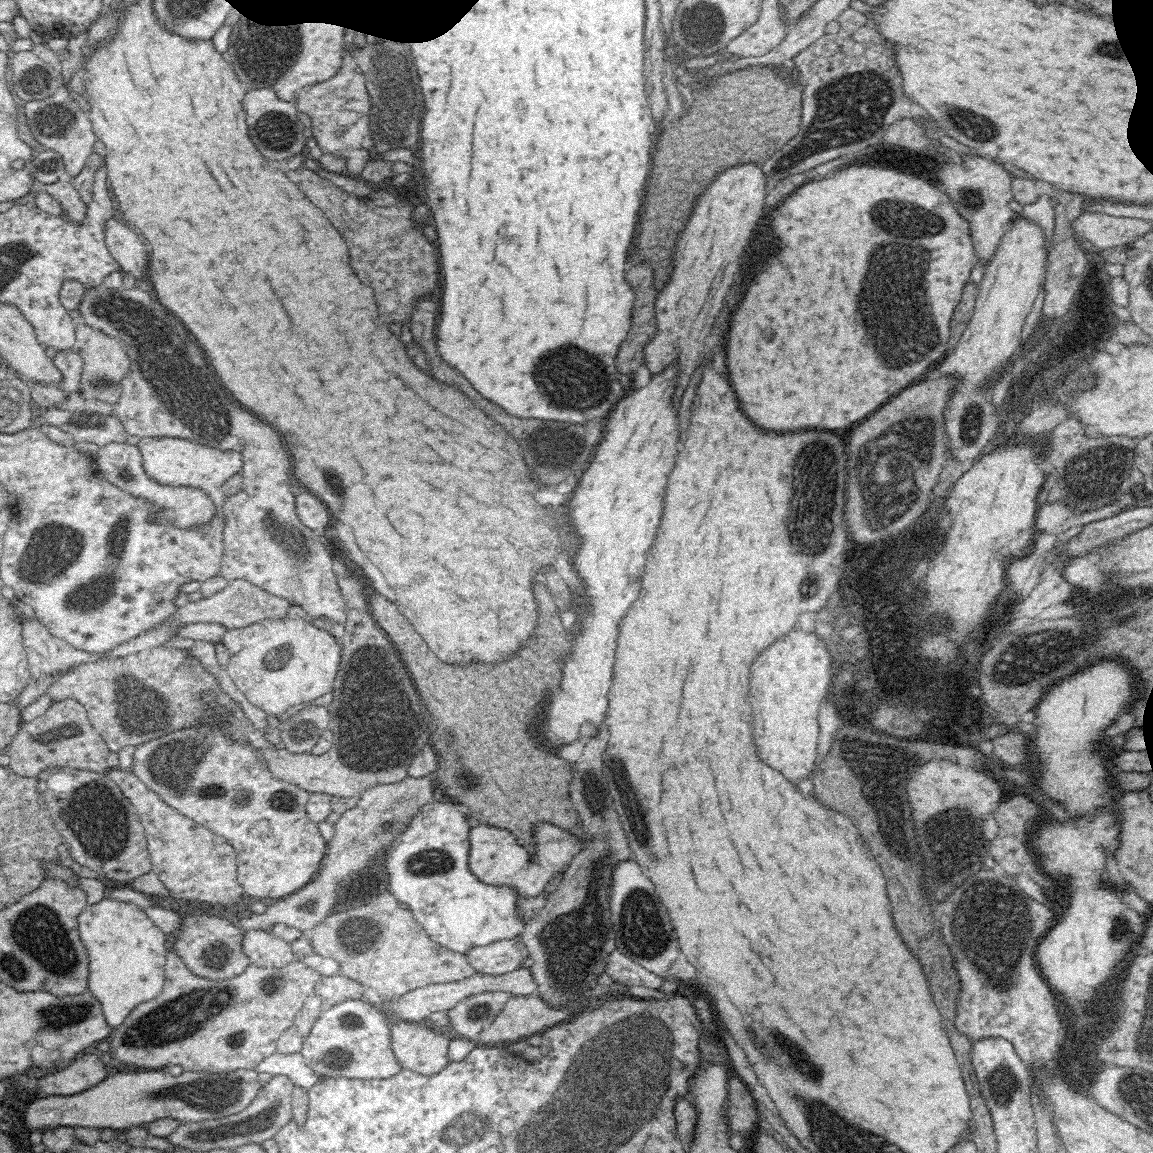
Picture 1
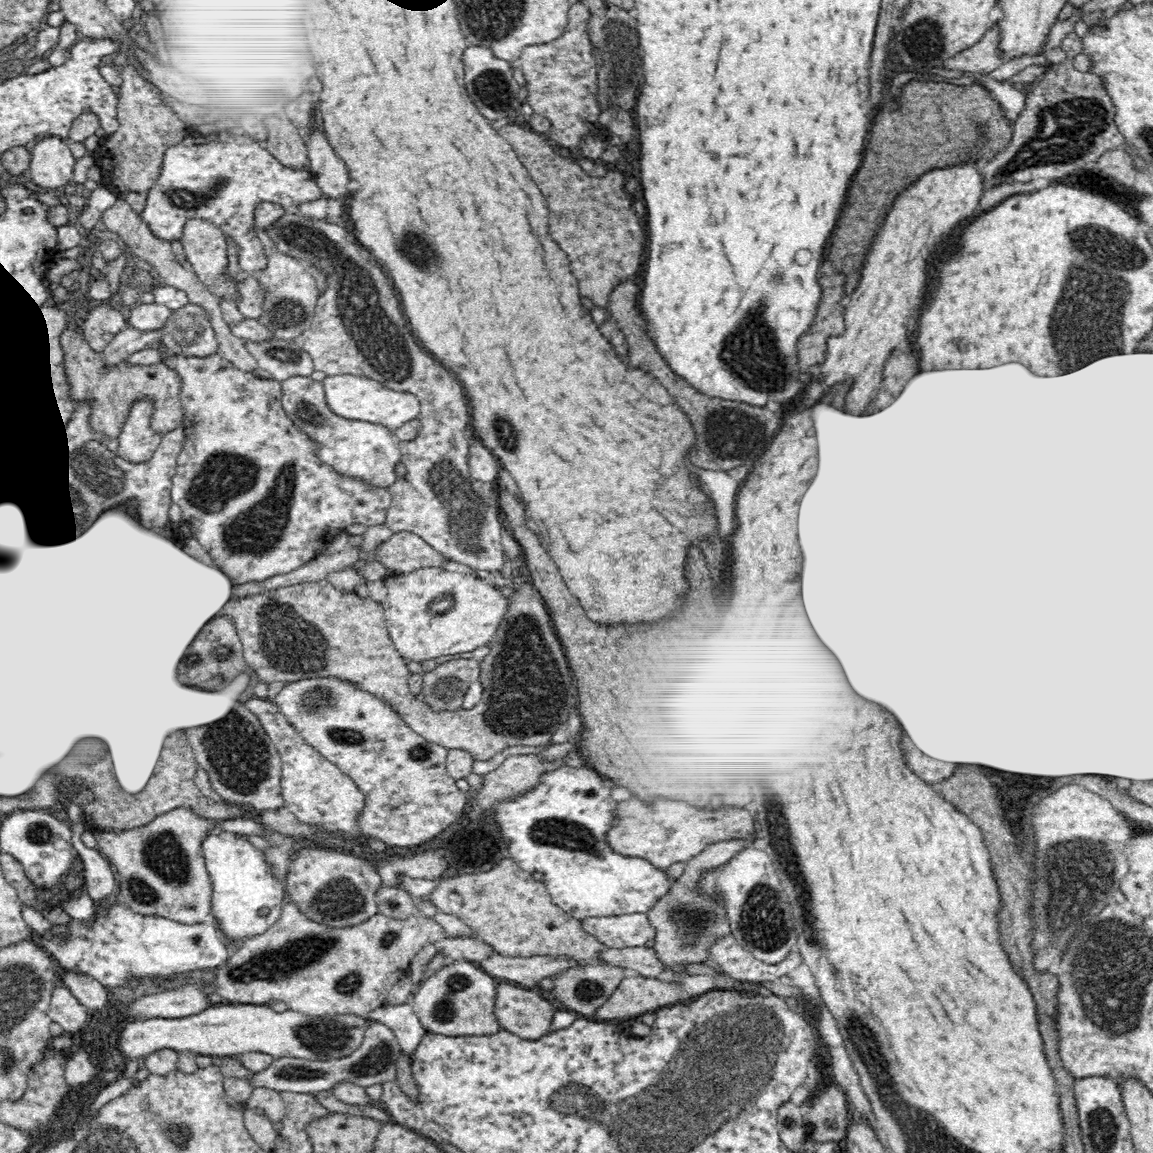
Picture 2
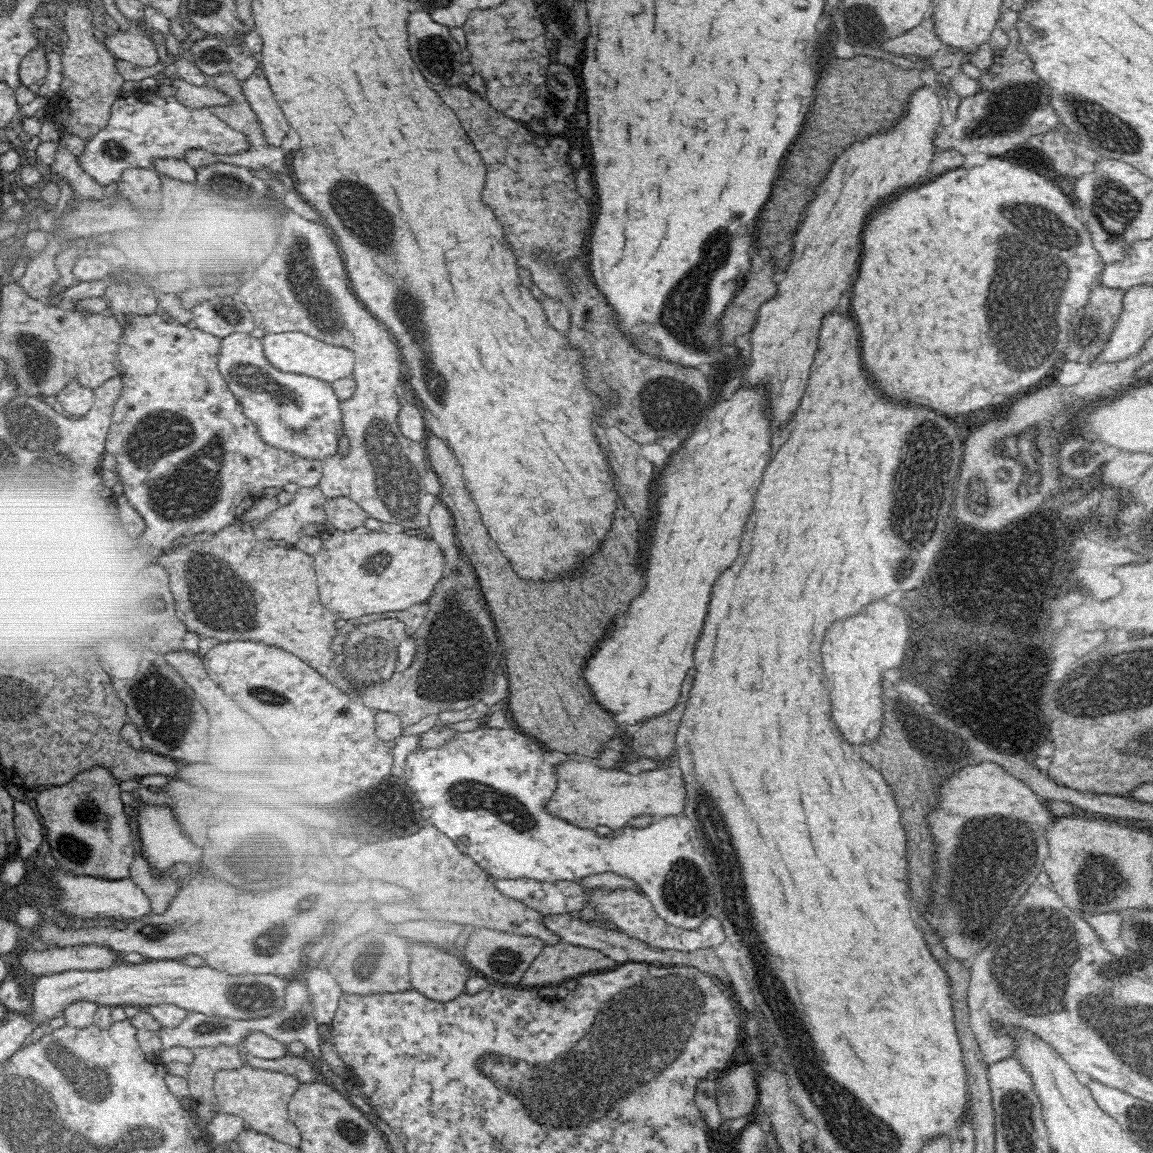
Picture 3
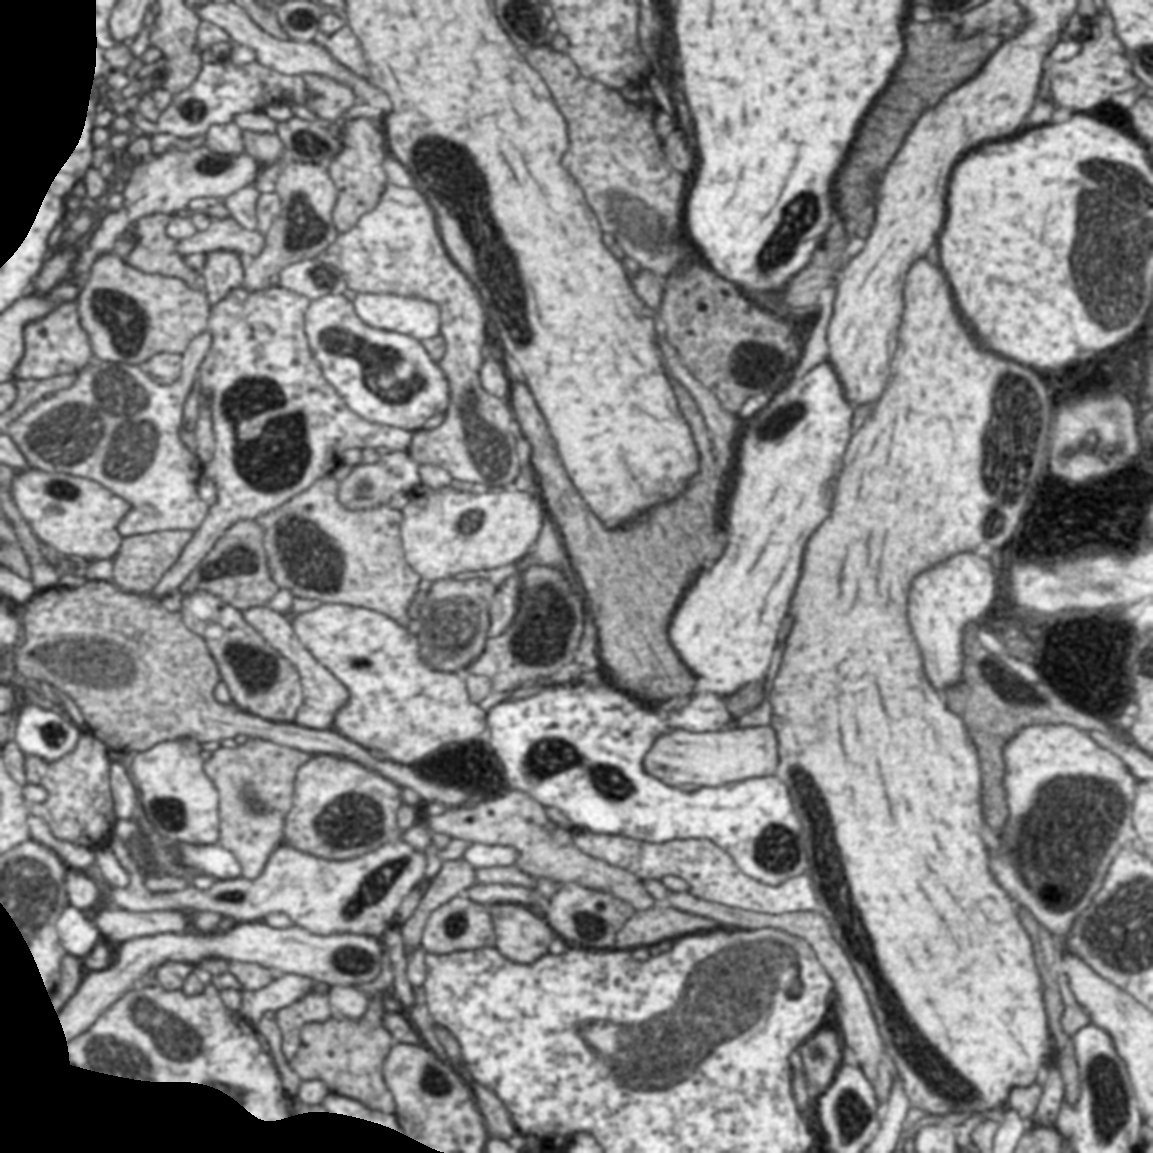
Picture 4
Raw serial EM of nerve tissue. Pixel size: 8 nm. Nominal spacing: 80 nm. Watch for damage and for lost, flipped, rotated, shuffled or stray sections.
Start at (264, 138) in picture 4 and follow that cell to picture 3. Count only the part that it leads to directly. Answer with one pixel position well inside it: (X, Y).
(177, 195)

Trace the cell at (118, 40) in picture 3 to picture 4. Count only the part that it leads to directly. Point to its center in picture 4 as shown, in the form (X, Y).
(291, 58)

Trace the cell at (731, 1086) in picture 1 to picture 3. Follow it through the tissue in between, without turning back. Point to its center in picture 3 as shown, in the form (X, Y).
(737, 1091)

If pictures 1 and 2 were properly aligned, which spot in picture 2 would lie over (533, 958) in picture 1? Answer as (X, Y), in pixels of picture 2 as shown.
(652, 939)

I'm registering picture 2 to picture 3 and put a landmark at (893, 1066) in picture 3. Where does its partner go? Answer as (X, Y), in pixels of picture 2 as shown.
(977, 1090)

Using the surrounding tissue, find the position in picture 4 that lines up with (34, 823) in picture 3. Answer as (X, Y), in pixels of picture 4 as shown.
(122, 785)

